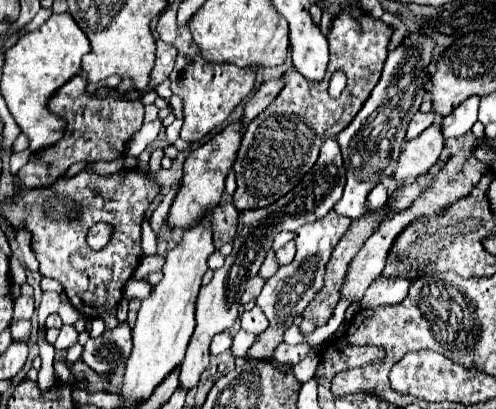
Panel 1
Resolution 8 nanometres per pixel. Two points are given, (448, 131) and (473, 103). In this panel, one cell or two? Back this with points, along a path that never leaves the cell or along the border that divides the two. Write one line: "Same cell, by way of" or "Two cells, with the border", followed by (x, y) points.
Same cell, by way of (451, 129)

